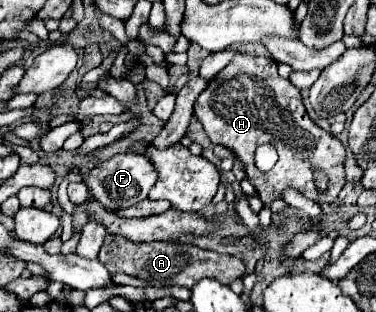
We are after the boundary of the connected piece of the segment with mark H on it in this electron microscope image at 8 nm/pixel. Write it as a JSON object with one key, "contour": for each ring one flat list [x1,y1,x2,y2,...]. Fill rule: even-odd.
{"contour":[[239,54,235,56,201,92,195,104,195,114,203,124,213,144,225,144,237,152,247,168,247,178,255,186,261,202,271,206,273,200,283,198,285,188,295,188,305,198,315,202,335,202,345,186,345,146,329,132,321,130,307,116,299,90,277,74,277,62,265,56],[253,66,261,66,257,74,257,86,253,94],[261,144,273,144,279,152,279,160,273,170,261,172,255,166,255,150],[315,172,327,176,327,190,319,192,315,184]]}

